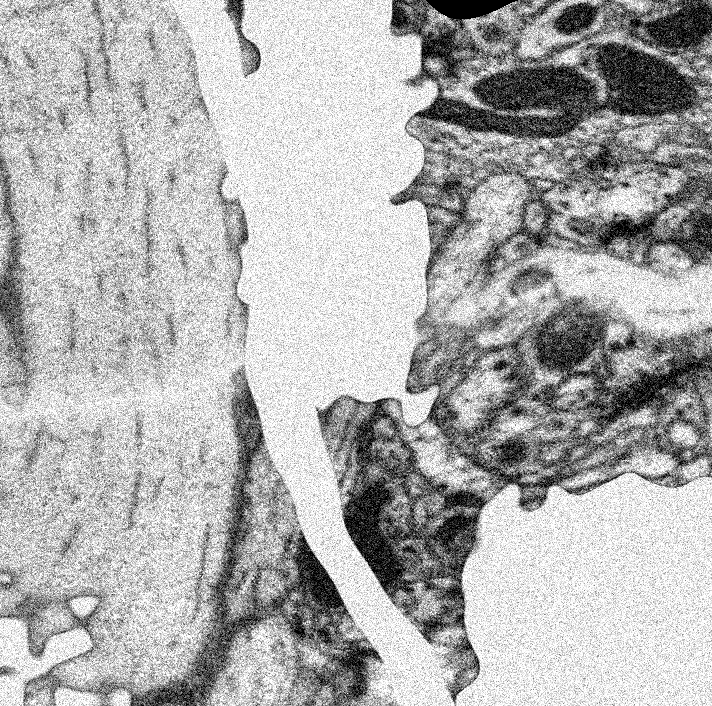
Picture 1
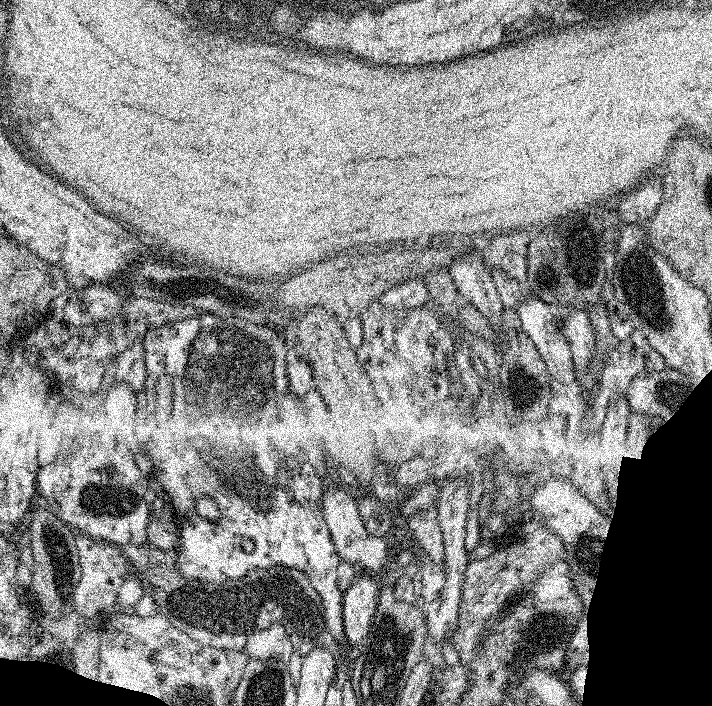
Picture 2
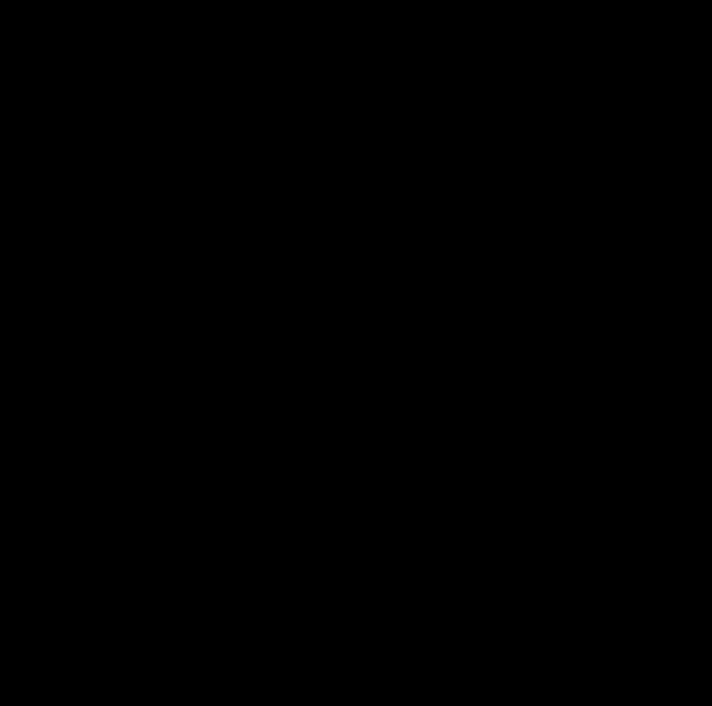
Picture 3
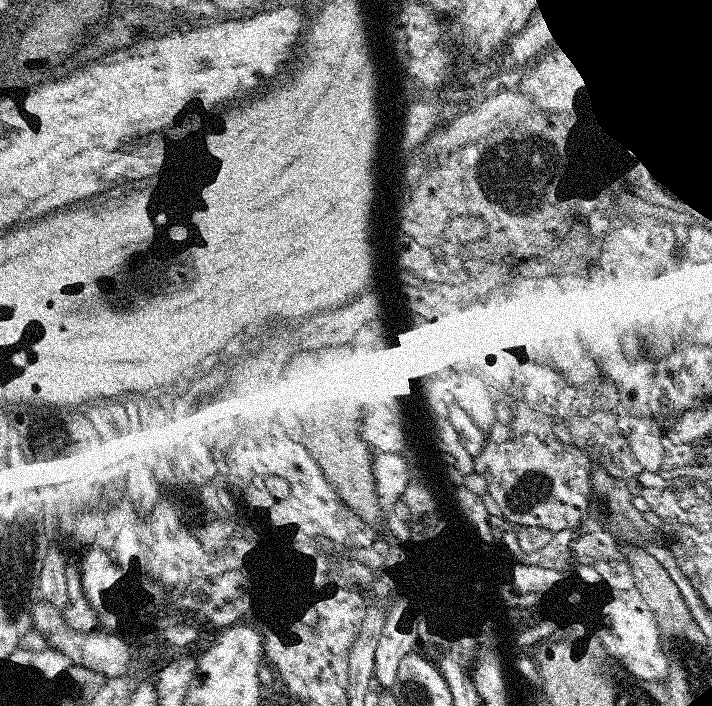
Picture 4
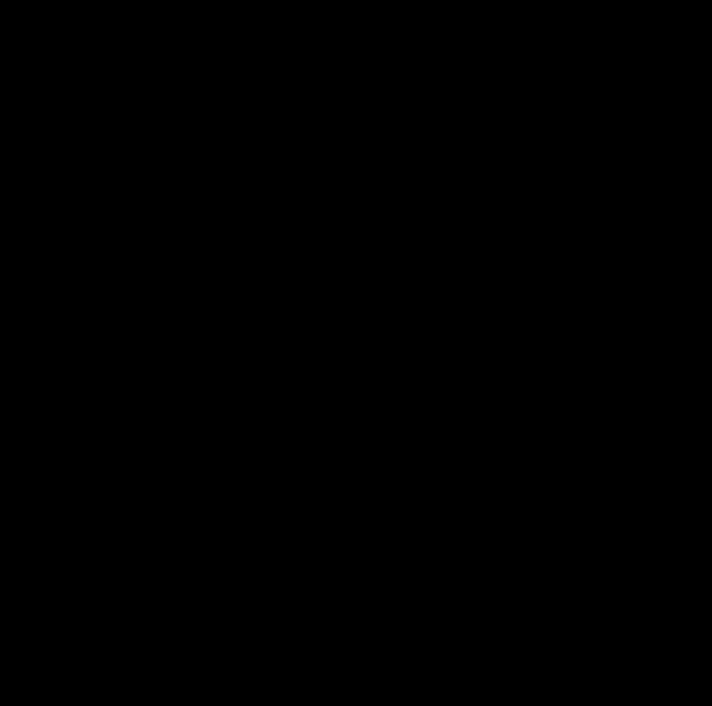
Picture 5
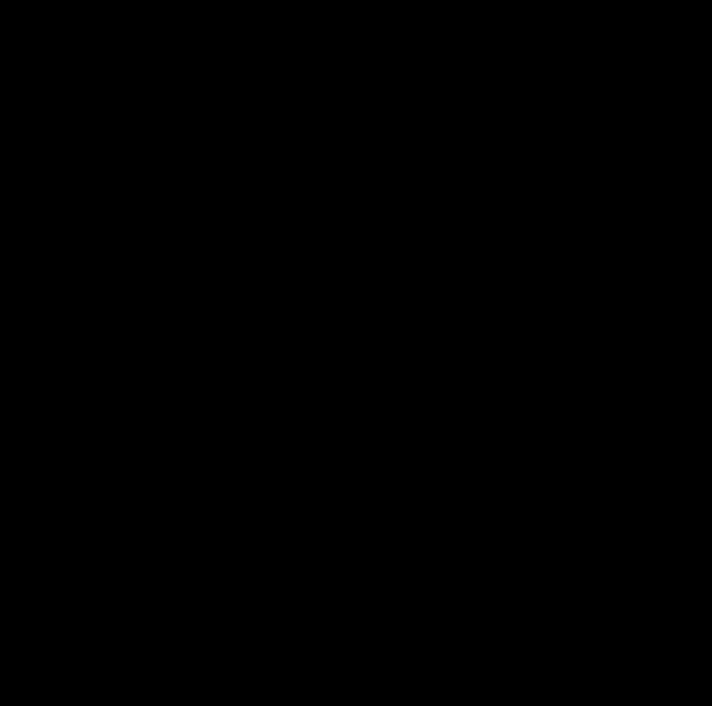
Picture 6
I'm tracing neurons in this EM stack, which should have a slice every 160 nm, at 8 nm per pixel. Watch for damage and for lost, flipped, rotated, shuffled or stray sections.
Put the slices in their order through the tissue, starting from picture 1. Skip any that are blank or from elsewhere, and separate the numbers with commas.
1, 2, 4

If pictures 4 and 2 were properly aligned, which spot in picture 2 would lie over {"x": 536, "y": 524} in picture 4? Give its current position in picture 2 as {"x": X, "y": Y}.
{"x": 126, "y": 519}

